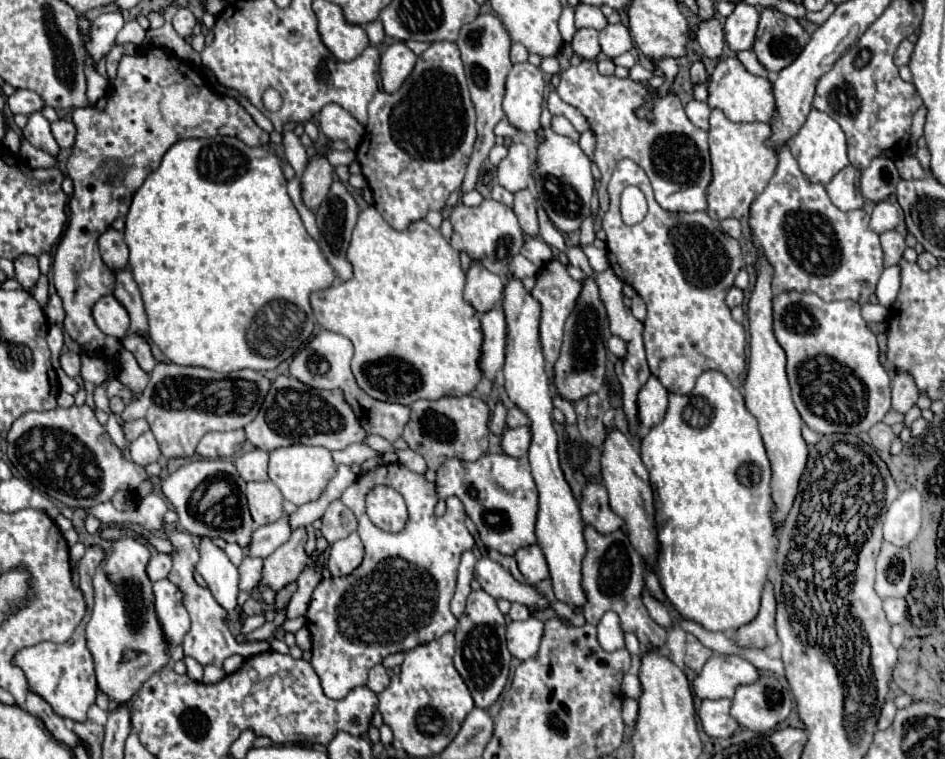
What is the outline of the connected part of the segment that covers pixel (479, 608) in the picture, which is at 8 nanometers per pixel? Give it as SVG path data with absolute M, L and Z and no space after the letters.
M475 590L469 594L465 614L459 618L455 628L455 642L455 668L467 684L475 706L487 710L505 688L511 654L505 644L505 616L497 608L497 600L485 590Z

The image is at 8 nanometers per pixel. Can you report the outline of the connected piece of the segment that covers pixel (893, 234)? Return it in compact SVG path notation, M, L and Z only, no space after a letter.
M899 224L893 230L887 230L881 234L881 246L885 252L885 266L893 266L901 260L903 250L907 248L906 236L907 228L904 224Z

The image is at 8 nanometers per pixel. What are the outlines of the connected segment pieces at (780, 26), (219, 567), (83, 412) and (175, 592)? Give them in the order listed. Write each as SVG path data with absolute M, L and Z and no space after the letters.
M765 8L761 12L753 50L769 72L779 72L789 66L805 44L805 30L795 18L785 16L775 8Z
M201 538L199 542L199 562L197 572L205 578L211 594L217 598L221 606L229 612L229 618L235 620L239 616L237 612L237 580L239 572L227 558L227 554L213 544L211 538Z
M87 404L25 412L13 422L7 434L7 456L27 482L69 508L87 510L111 500L119 490L135 490L149 478L143 466L123 458Z
M169 578L155 582L153 592L155 592L157 616L161 618L165 636L169 638L171 644L181 642L191 626L189 612L185 610L185 604L183 604L183 592Z

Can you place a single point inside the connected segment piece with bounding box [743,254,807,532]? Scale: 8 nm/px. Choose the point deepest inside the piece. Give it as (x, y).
(767, 394)

